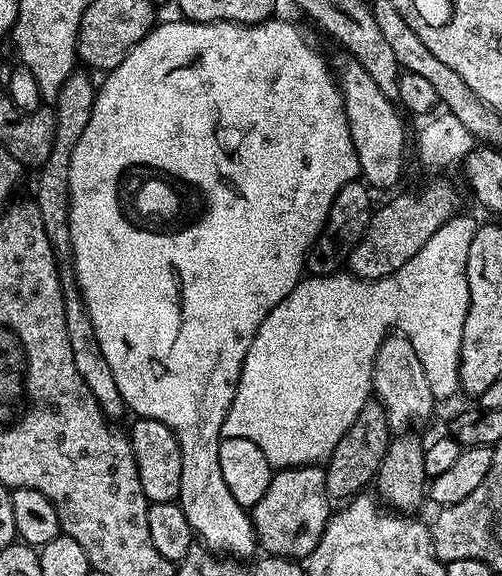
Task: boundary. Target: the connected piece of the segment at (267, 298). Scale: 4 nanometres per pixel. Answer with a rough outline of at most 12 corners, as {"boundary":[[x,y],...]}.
{"boundary":[[157,22],[70,157],[76,283],[218,555],[220,430],[360,175],[292,23]]}

